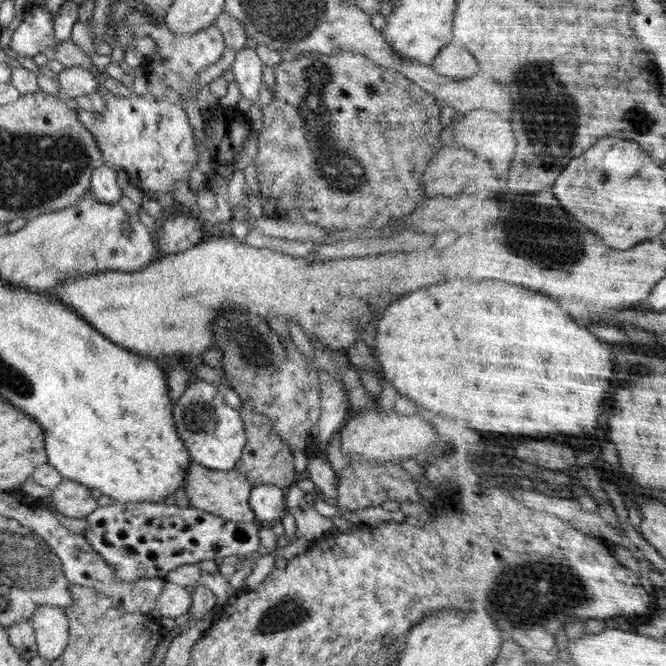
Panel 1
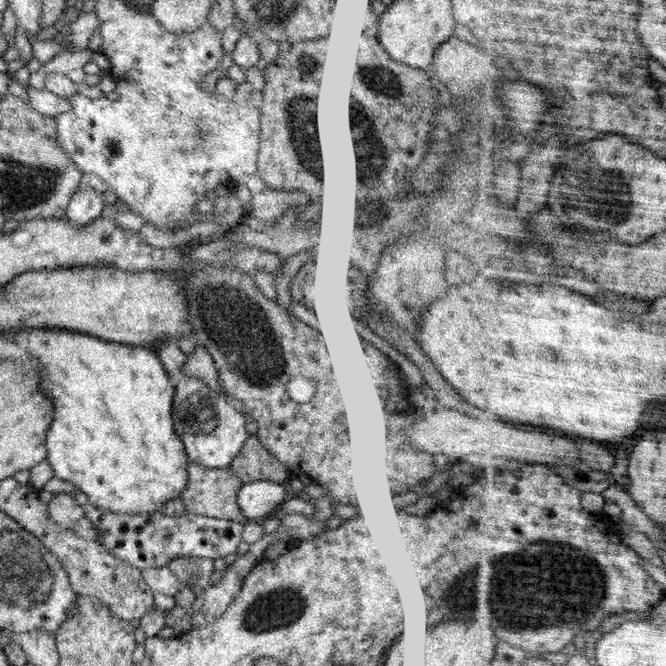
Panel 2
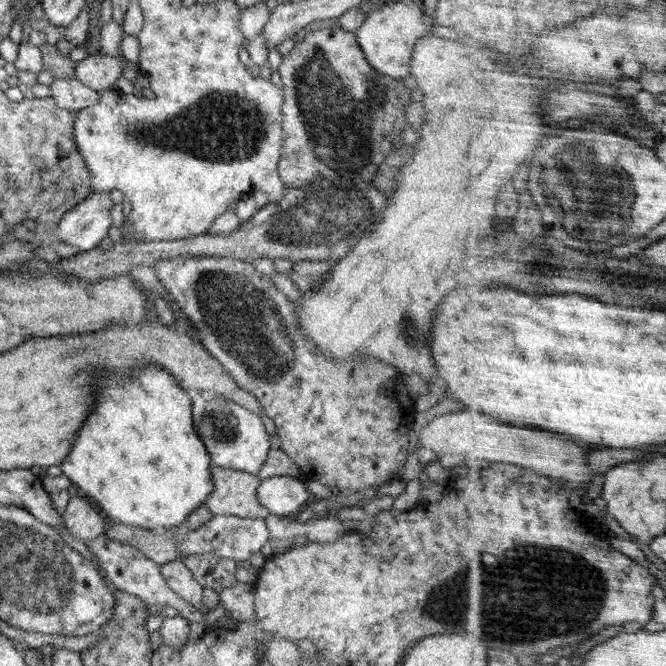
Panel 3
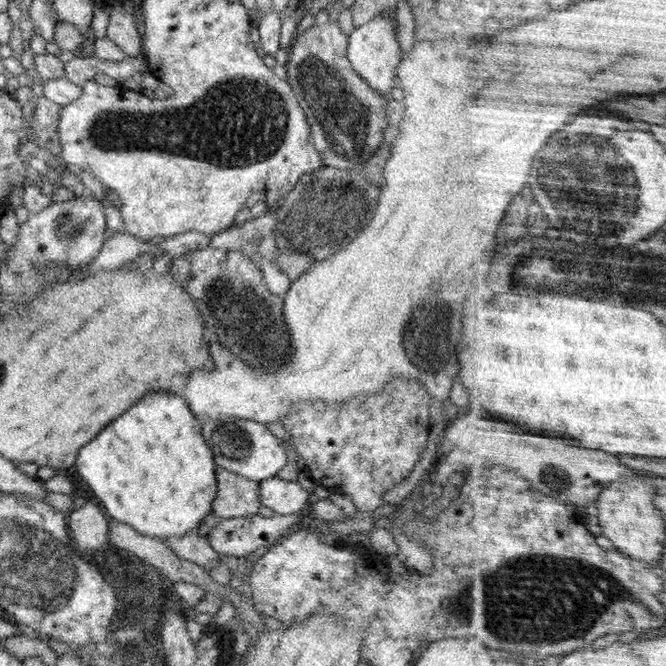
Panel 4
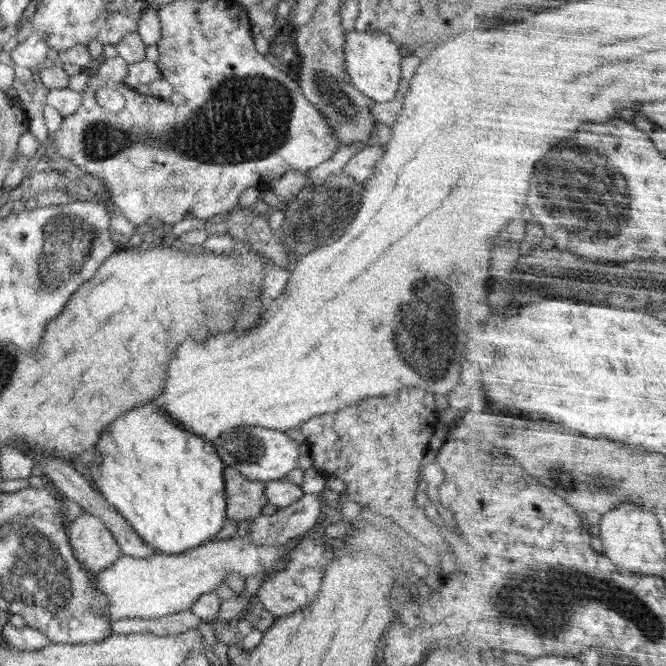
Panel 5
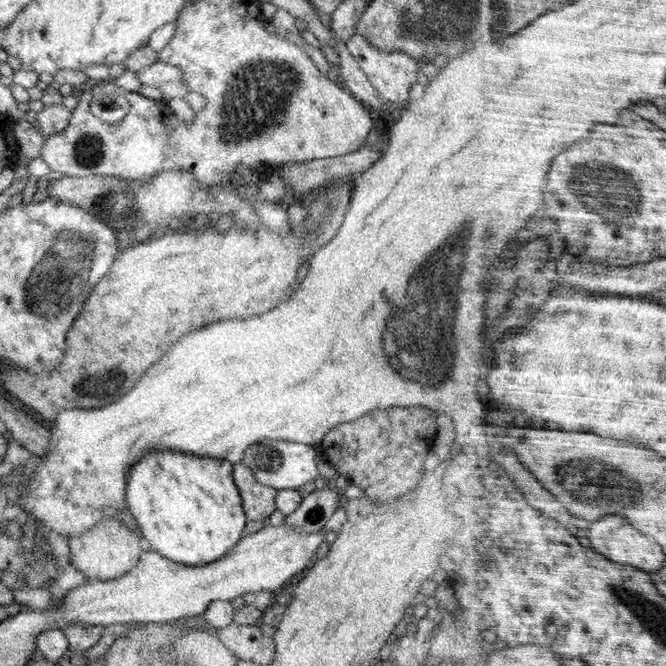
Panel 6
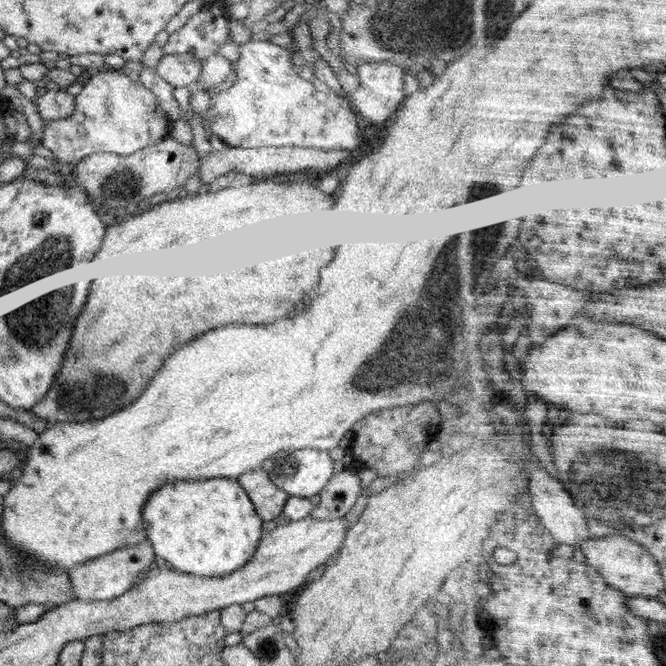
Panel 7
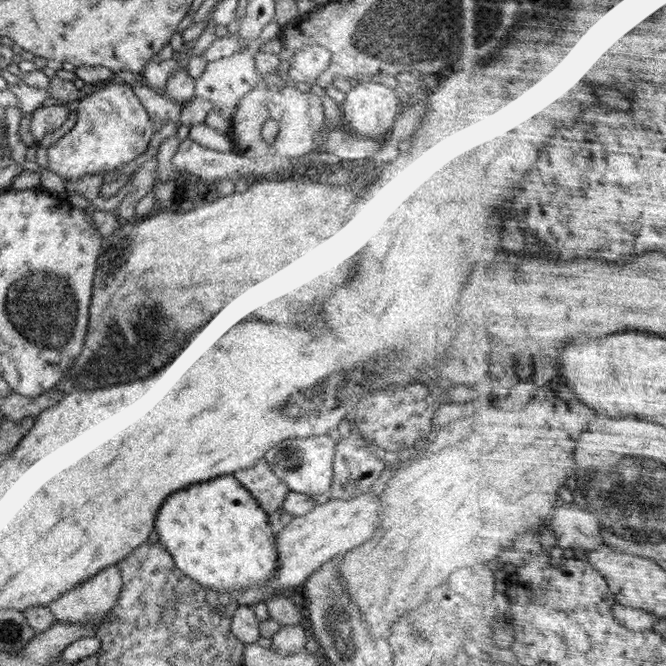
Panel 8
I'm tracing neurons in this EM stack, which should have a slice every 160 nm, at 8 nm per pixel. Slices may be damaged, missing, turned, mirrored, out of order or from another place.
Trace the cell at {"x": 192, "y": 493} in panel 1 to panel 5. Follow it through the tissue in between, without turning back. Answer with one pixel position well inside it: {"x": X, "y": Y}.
{"x": 245, "y": 499}

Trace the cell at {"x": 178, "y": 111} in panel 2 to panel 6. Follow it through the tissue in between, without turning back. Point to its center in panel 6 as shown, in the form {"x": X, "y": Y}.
{"x": 267, "y": 101}

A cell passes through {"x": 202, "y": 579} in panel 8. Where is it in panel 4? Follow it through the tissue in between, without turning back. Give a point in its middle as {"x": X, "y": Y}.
{"x": 150, "y": 468}

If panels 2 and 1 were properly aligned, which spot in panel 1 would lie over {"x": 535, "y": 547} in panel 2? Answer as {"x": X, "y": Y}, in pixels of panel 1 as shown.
{"x": 529, "y": 557}

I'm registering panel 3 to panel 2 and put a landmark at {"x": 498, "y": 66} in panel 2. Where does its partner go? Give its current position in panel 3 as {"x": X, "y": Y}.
{"x": 483, "y": 67}

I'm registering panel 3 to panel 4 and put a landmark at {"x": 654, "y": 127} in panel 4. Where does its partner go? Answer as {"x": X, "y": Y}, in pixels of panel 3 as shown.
{"x": 649, "y": 133}

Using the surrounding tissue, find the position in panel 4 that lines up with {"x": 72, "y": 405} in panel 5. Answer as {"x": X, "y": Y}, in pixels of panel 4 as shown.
{"x": 76, "y": 408}

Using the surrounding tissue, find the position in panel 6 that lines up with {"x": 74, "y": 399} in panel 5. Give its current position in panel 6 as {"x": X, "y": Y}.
{"x": 81, "y": 392}

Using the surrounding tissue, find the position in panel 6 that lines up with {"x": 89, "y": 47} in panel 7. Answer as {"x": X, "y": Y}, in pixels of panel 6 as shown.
{"x": 82, "y": 71}

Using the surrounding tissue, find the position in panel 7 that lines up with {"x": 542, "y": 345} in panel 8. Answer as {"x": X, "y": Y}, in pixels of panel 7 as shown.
{"x": 537, "y": 352}

